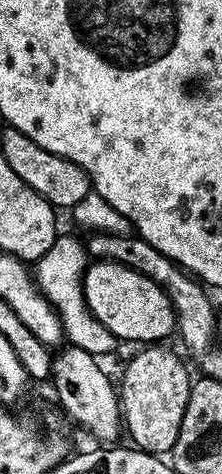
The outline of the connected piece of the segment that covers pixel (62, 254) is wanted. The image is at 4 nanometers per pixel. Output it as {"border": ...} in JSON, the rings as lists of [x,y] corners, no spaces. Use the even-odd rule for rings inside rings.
{"border":[[[56,234],[53,245],[49,245],[49,253],[45,253],[37,260],[37,266],[33,271],[35,286],[40,293],[50,301],[59,320],[63,323],[65,339],[70,346],[85,349],[85,353],[96,357],[104,357],[117,346],[117,340],[97,317],[87,308],[87,302],[83,296],[83,277],[80,268],[75,268],[75,259],[84,258],[85,243],[82,239],[74,239],[71,235]]]}

